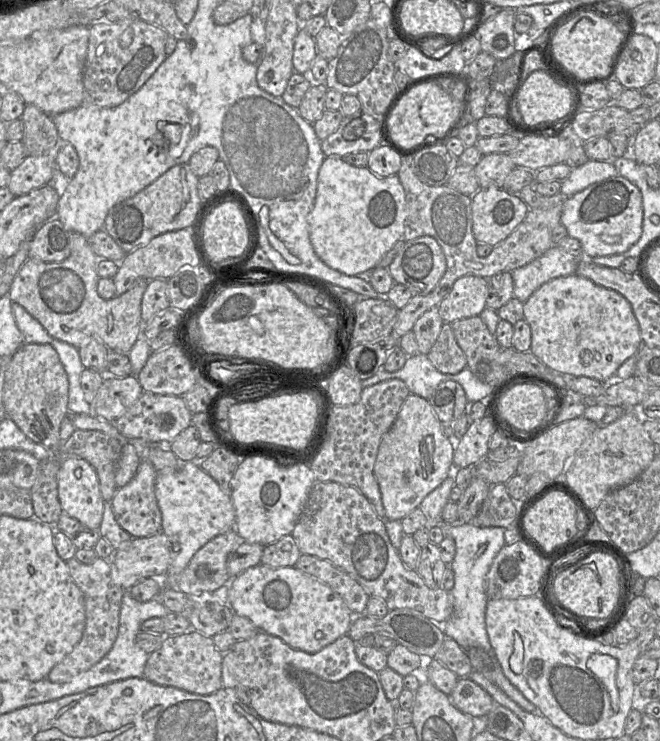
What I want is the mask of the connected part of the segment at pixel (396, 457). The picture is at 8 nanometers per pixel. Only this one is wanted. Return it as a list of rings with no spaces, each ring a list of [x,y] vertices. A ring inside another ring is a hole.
[[[409,394],[395,422],[382,437],[374,465],[374,475],[380,488],[387,520],[401,521],[410,512],[418,508],[423,499],[452,474],[456,469],[453,465],[454,450],[454,441],[445,437],[441,432],[440,421],[434,414],[428,400],[415,394]]]

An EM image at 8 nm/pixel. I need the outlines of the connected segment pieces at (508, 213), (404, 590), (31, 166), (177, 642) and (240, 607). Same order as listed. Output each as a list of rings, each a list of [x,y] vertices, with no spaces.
[[[503,188],[479,189],[471,198],[474,237],[493,247],[504,241],[530,210],[519,195]]]
[[[316,482],[309,491],[302,513],[291,533],[301,554],[325,559],[344,570],[370,597],[385,600],[389,610],[413,609],[426,618],[445,623],[453,613],[450,592],[428,587],[416,571],[407,568],[387,534],[385,521],[378,517],[367,498],[356,488],[336,482]]]
[[[52,154],[27,156],[15,169],[11,170],[7,188],[15,196],[21,196],[33,189],[47,185],[57,168]]]
[[[195,630],[165,636],[160,648],[149,654],[143,677],[158,685],[208,695],[222,688],[223,654],[215,647],[211,637],[206,637]]]
[[[259,563],[243,571],[229,582],[228,603],[233,612],[248,618],[260,632],[277,636],[294,649],[315,653],[348,634],[354,613],[328,585],[294,566],[272,567]]]

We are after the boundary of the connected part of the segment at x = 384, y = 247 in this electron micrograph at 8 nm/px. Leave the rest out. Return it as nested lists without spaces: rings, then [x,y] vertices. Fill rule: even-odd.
[[[325,157],[318,172],[316,196],[307,222],[312,248],[327,266],[348,276],[370,274],[401,238],[405,218],[405,193],[397,175],[382,178],[367,167],[347,164],[341,157]]]

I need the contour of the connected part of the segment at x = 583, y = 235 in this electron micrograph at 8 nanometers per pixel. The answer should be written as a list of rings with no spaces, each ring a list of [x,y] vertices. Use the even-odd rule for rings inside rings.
[[[622,176],[609,177],[567,198],[560,220],[568,236],[581,243],[586,258],[626,252],[640,239],[642,222],[642,194],[637,186]]]

